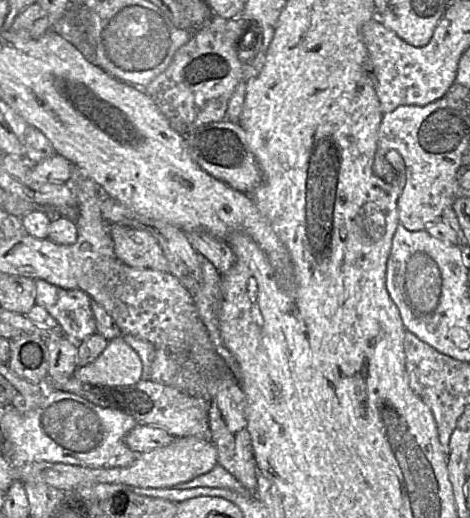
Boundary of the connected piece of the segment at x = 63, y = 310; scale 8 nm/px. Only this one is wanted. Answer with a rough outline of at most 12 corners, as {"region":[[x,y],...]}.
{"region":[[37,279],[36,305],[70,340],[96,333],[90,296]]}

